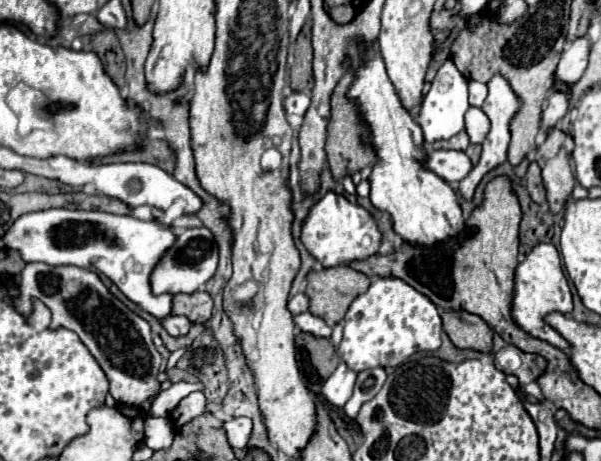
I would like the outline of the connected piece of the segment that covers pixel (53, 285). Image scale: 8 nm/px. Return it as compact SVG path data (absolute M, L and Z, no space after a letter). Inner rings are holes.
M33 262L25 264L19 276L19 288L23 290L19 310L27 314L27 310L31 310L31 298L39 298L53 314L51 326L73 330L107 374L109 392L117 404L139 408L151 394L159 392L157 374L161 354L153 344L147 320L131 312L119 298L115 298L97 272L79 266L47 266Z

